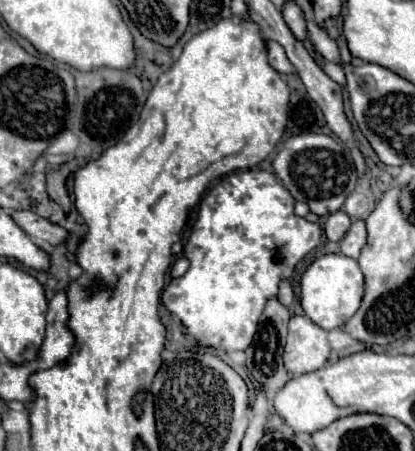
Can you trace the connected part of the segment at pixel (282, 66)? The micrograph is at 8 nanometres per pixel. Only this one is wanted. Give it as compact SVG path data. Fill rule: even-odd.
M267 40L267 48L269 48L269 64L271 64L277 72L281 72L281 74L295 74L295 68L293 68L293 64L287 60L281 44L275 44L275 42Z

